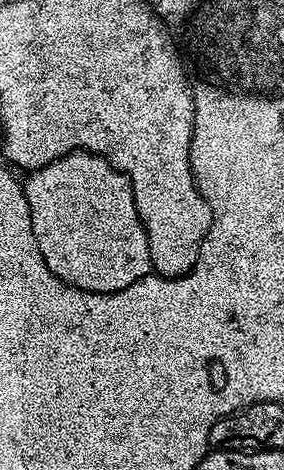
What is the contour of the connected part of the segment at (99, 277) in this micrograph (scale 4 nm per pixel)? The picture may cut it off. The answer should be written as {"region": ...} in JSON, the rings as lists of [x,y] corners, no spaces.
{"region":[[[76,150],[67,153],[66,156],[59,157],[54,163],[47,164],[44,168],[33,170],[27,177],[29,179],[28,181],[25,180],[23,186],[24,198],[27,206],[30,207],[32,237],[38,243],[39,253],[54,276],[62,279],[68,285],[74,286],[76,289],[86,290],[88,293],[117,293],[130,287],[131,283],[137,282],[138,279],[151,274],[153,268],[150,259],[149,240],[146,239],[145,227],[138,215],[137,204],[134,203],[133,187],[129,183],[128,177],[124,173],[118,172],[104,157],[100,157],[96,153]]]}

